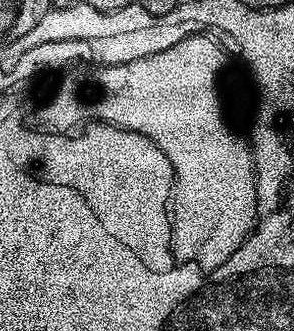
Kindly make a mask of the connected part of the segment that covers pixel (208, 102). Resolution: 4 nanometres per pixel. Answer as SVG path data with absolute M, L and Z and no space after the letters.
M186 35L179 43L175 43L175 47L167 47L167 51L159 51L155 55L147 55L134 61L125 61L121 65L106 63L106 65L93 65L90 69L79 67L75 71L75 75L69 76L63 86L56 86L52 90L53 94L49 93L44 98L45 105L39 111L39 123L61 129L66 125L72 125L81 118L90 117L92 114L93 116L108 117L111 121L119 121L127 131L135 131L139 135L151 139L151 143L155 143L155 147L159 147L159 151L163 151L163 155L167 155L167 159L171 159L171 167L177 165L178 189L171 198L177 216L177 234L173 240L173 256L177 258L178 262L192 263L198 270L212 271L223 263L227 263L227 259L231 259L231 255L235 255L235 251L239 251L239 247L249 238L249 234L253 232L257 224L257 176L253 170L252 148L234 140L234 137L226 132L225 126L221 124L221 117L218 116L217 98L214 97L213 91L213 74L216 73L217 67L221 63L221 54L217 51L218 42L209 35L197 36L201 37Z

